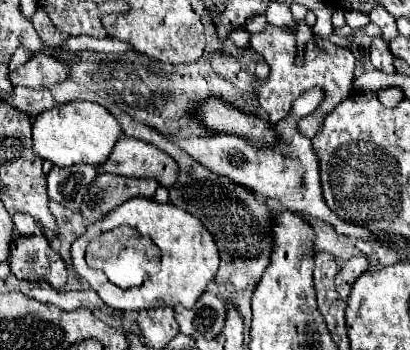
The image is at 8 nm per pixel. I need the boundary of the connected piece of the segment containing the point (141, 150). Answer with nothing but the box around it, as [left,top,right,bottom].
[98,135,178,189]

